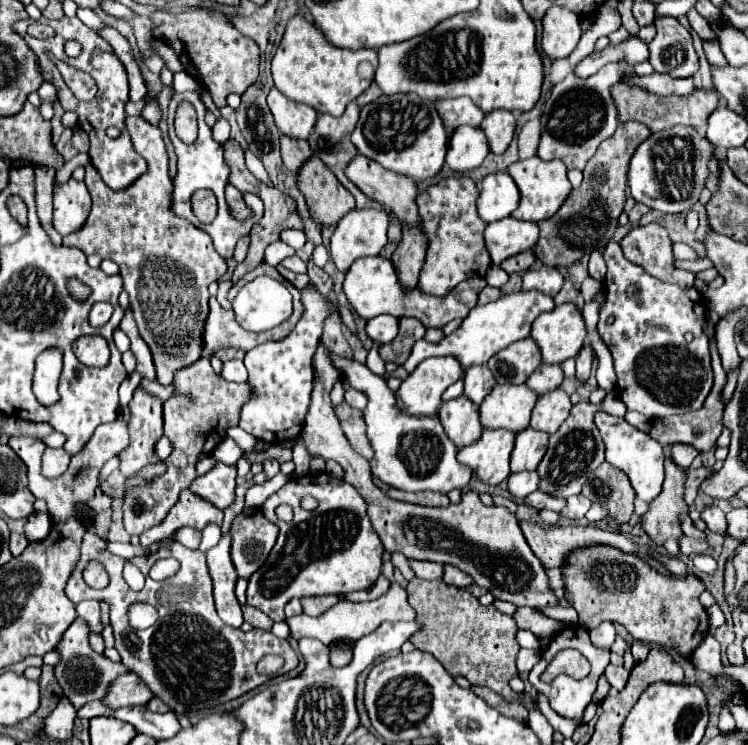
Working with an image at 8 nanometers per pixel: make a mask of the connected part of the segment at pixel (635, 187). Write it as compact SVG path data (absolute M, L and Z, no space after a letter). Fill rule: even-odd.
M682 124L650 134L636 148L628 166L628 188L632 192L632 198L660 212L688 212L698 202L700 190L704 188L704 180L708 176L706 162L712 156L712 148L714 146L694 128Z

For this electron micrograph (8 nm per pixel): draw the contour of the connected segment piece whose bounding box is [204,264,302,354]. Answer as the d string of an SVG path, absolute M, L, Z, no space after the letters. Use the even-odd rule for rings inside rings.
M262 264L245 274L241 283L233 285L229 290L227 299L232 301L245 283L252 281L256 278L256 276L260 276L260 274L268 274L268 276L272 276L272 278L280 280L280 282L288 288L292 295L292 316L290 316L288 320L284 320L280 326L276 326L276 328L272 328L272 330L268 330L268 332L246 332L246 330L242 330L242 328L236 324L236 320L234 320L234 312L232 312L232 310L224 310L224 308L216 302L216 298L212 296L212 298L210 298L210 302L208 302L208 304L210 304L210 312L208 312L208 318L206 318L206 322L204 322L204 352L216 354L216 352L226 350L226 348L236 348L236 350L244 350L244 352L246 352L246 350L250 350L250 348L254 348L254 346L258 346L258 344L262 344L262 342L268 342L268 340L282 340L282 338L286 338L286 334L288 334L288 332L296 326L296 322L298 322L298 318L300 318L300 312L302 312L302 304L300 304L300 290L298 290L298 288L294 288L294 286L292 286L286 278L282 278L282 276L280 276L280 272L278 272L276 268L272 268L272 266L268 266L268 264Z

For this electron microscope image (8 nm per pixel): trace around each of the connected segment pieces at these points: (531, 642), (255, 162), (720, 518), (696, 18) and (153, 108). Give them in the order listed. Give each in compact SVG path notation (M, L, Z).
M518 630L516 642L518 642L522 648L538 648L538 638L536 638L532 632L526 632L526 630Z
M246 150L246 166L248 166L248 170L250 170L260 182L264 182L264 184L268 184L268 186L274 186L272 180L270 180L270 176L268 176L268 172L266 172L266 168L264 168L264 164L262 164L250 150Z
M716 506L706 508L702 512L702 520L706 522L706 526L708 526L710 532L716 532L716 534L722 534L722 536L728 534L726 532L728 530L728 522L726 522L726 516L724 516L724 512L720 508L716 508Z
M692 7L686 15L692 29L702 40L717 40L716 33L711 29L708 21L694 10L695 8Z
M154 102L154 104L150 104L150 106L144 106L144 110L142 110L142 118L144 118L148 124L156 126L156 124L158 124L158 120L160 120L158 102Z

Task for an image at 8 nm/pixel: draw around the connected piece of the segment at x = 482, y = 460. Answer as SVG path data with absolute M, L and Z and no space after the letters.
M484 430L482 438L458 452L458 462L468 466L478 480L496 486L510 476L510 452L514 434L508 430Z

